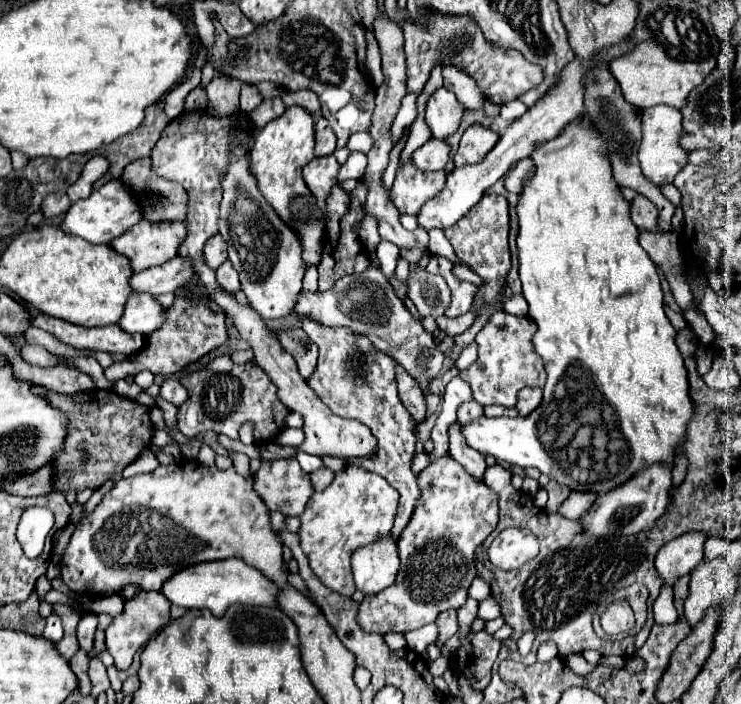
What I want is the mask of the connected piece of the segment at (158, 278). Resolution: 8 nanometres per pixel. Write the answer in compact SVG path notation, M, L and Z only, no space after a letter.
M177 256L161 266L151 266L143 272L135 272L131 278L131 286L135 292L147 294L165 294L177 292L191 284L195 276L195 266L189 256Z

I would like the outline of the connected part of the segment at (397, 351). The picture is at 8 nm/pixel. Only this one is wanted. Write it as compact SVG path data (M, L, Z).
M371 264L361 274L343 276L335 282L333 288L325 292L299 292L295 302L295 314L309 316L315 322L331 328L349 328L353 334L361 334L371 340L371 344L385 352L387 356L395 358L417 382L421 382L421 388L429 392L429 382L439 374L443 364L443 354L435 352L435 342L425 328L413 320L409 310L401 304L399 298L395 298L393 286L385 278L381 266Z

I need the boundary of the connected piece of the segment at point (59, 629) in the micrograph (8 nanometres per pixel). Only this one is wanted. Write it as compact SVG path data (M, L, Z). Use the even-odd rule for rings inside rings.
M49 616L47 618L47 626L45 626L45 632L43 636L49 638L51 642L59 642L63 638L63 626L61 626L61 620L57 616Z

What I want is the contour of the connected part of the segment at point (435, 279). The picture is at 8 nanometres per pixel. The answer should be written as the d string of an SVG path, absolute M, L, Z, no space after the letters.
M411 264L407 286L407 296L411 298L421 316L431 316L437 320L445 314L445 308L451 302L451 292L441 276L429 274L427 270L419 270L417 264Z

